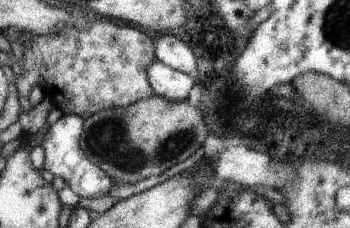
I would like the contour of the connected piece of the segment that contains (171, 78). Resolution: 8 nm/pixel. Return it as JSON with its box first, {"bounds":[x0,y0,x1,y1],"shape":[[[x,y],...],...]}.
{"bounds":[148,61,195,102],"shape":[[[158,61],[148,67],[148,78],[156,95],[172,99],[173,102],[189,99],[189,92],[195,86],[195,80],[191,76],[187,76],[183,71],[175,72]]]}

